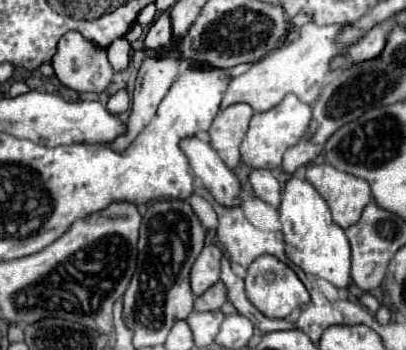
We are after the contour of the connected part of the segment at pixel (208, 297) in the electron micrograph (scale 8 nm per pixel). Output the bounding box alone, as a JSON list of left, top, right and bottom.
[194,281,228,311]

